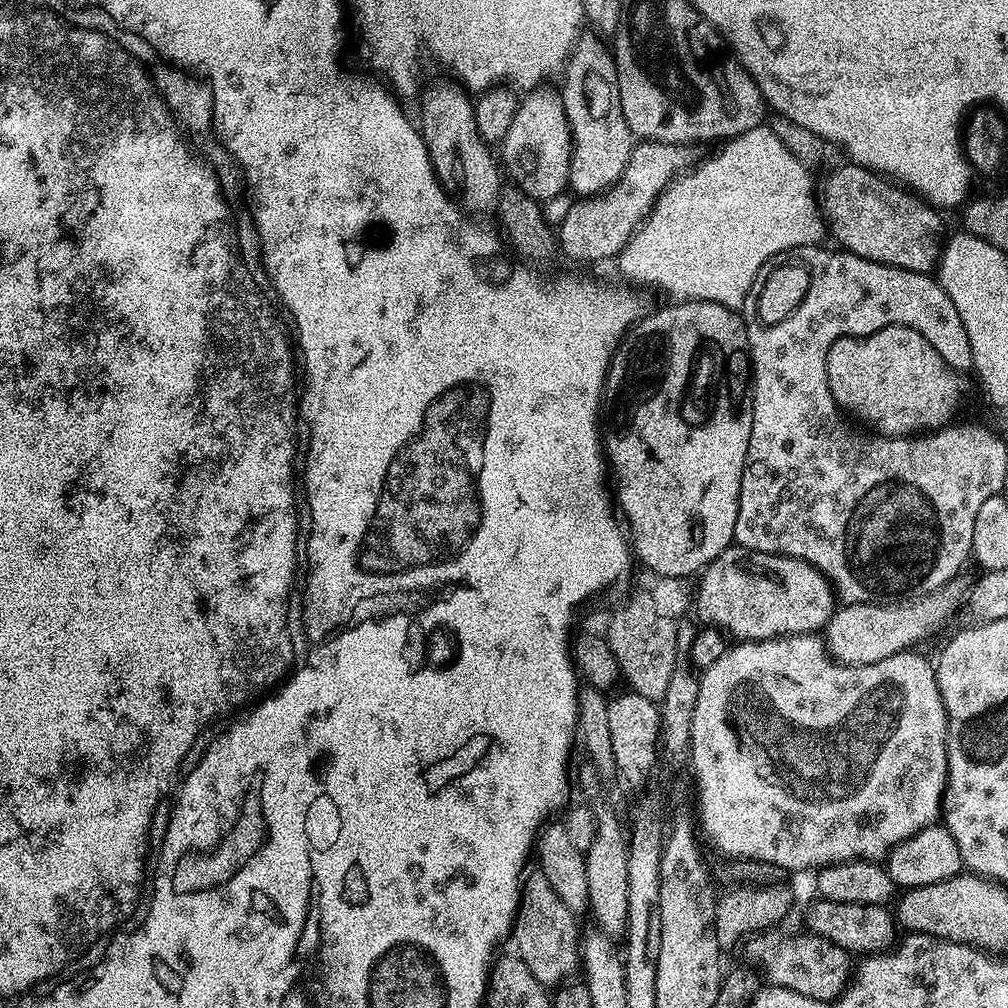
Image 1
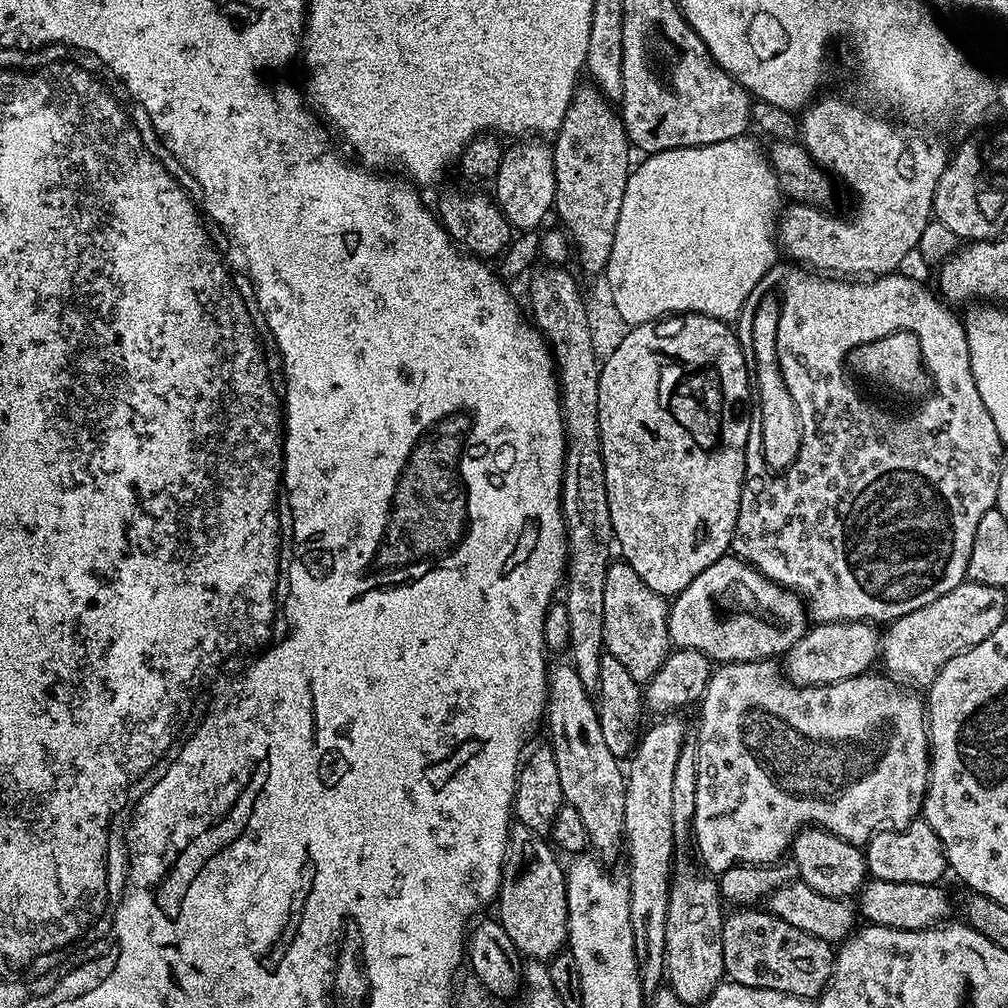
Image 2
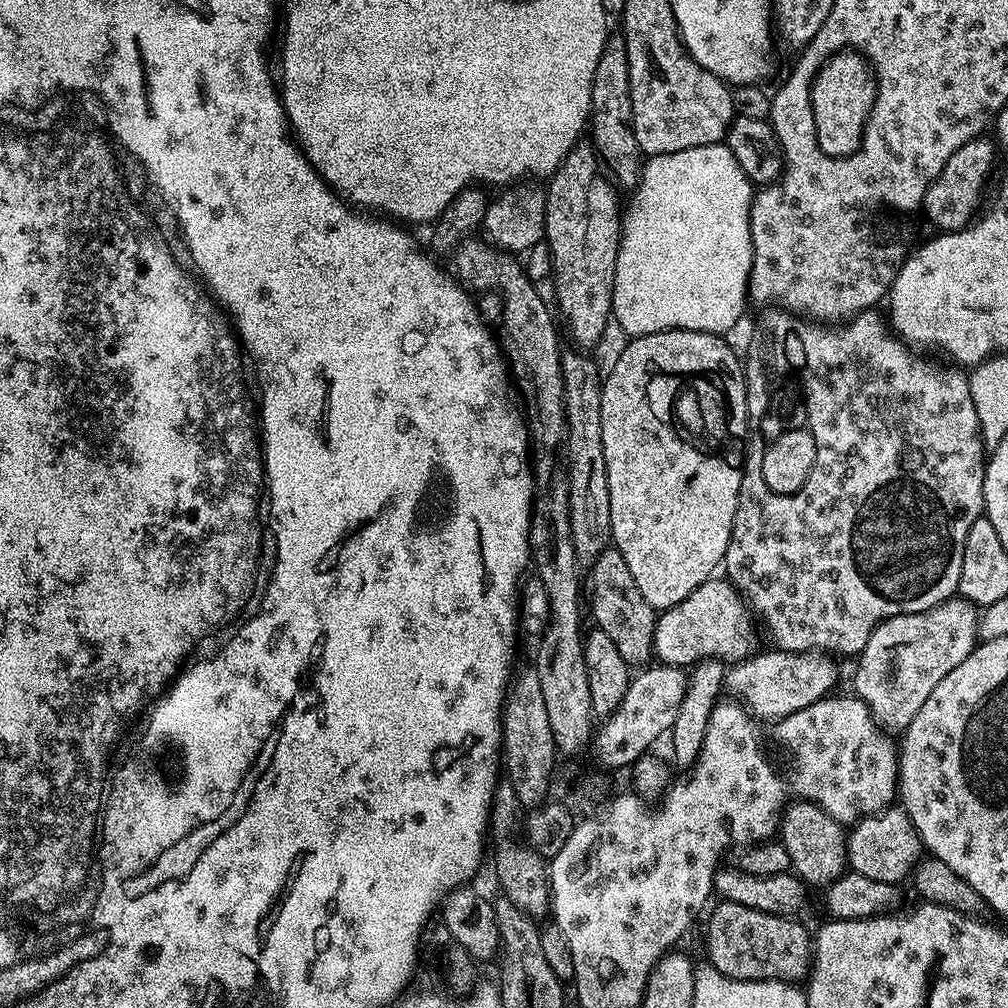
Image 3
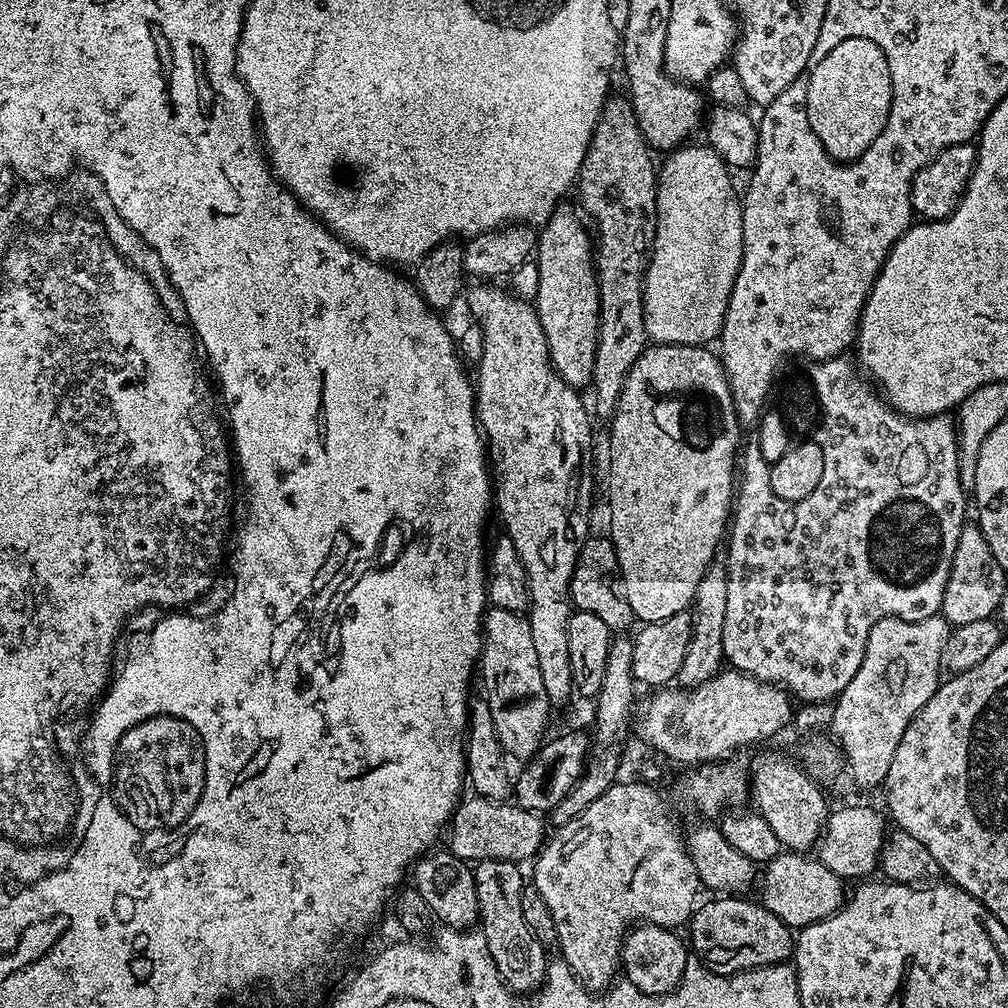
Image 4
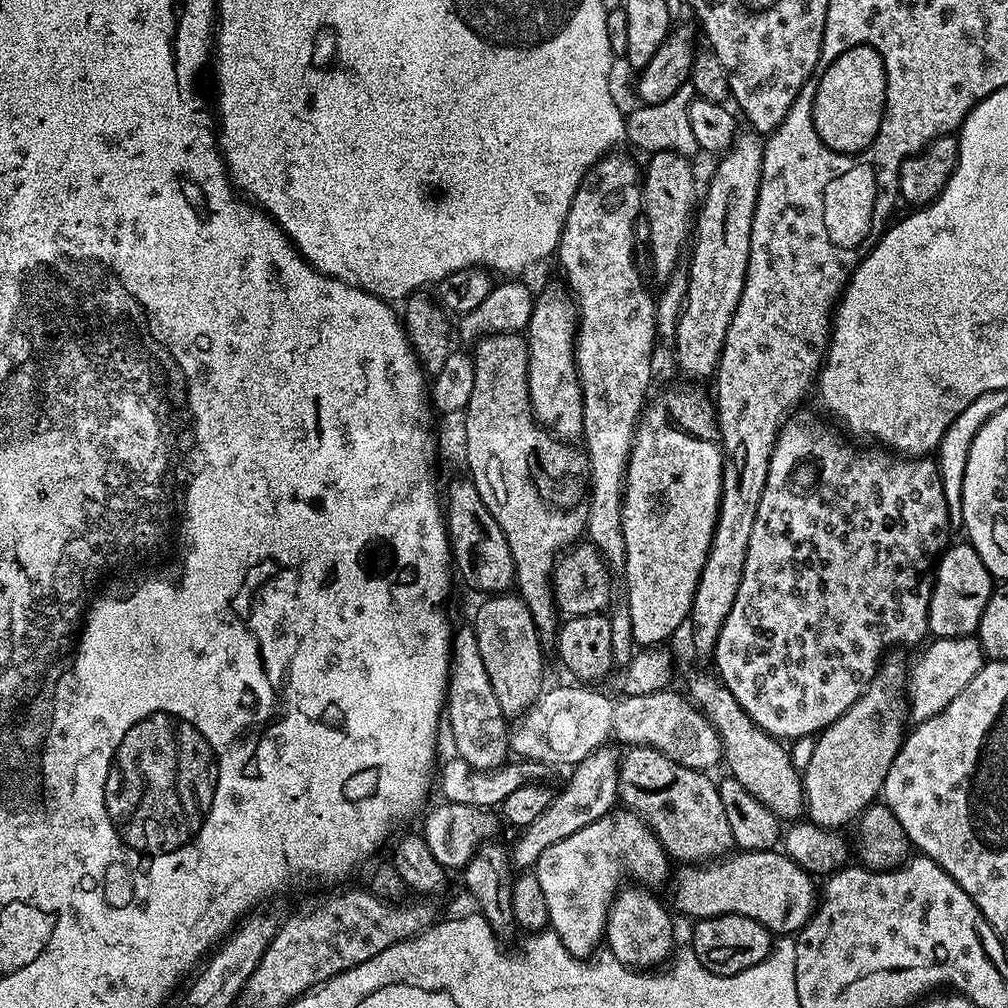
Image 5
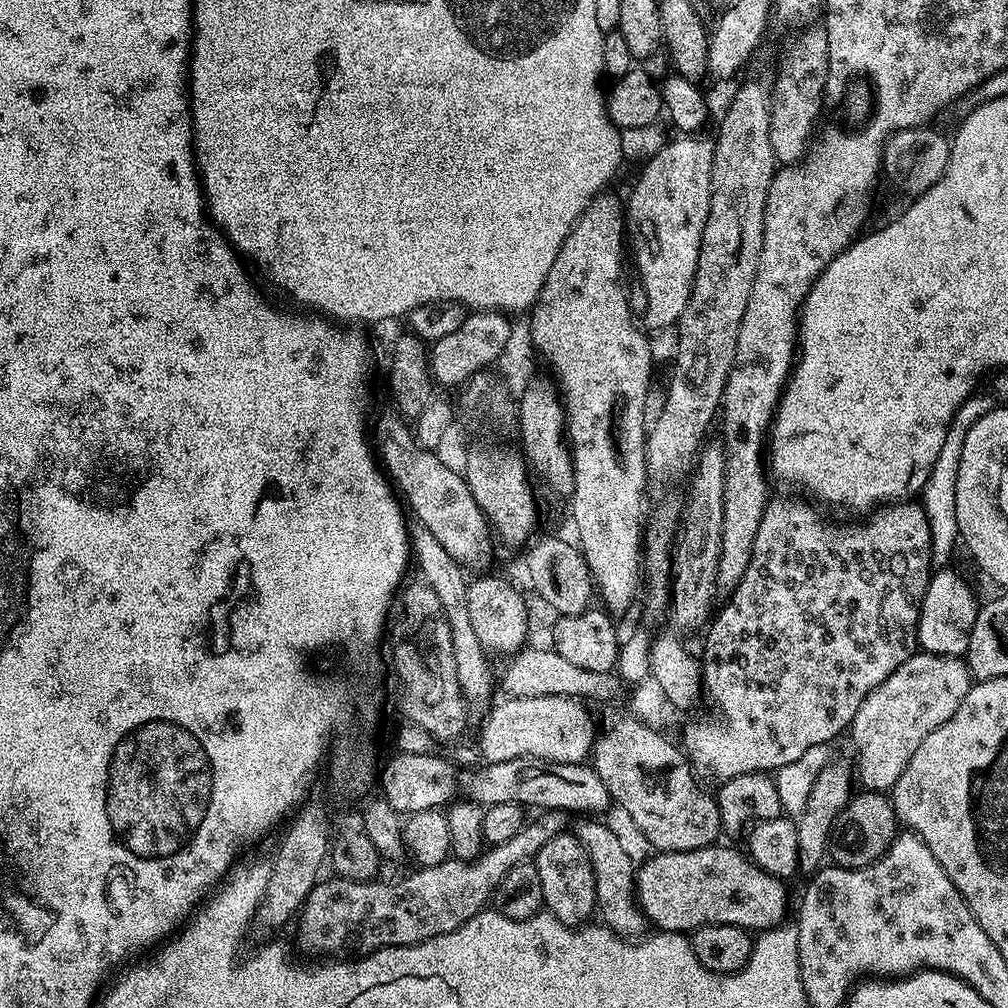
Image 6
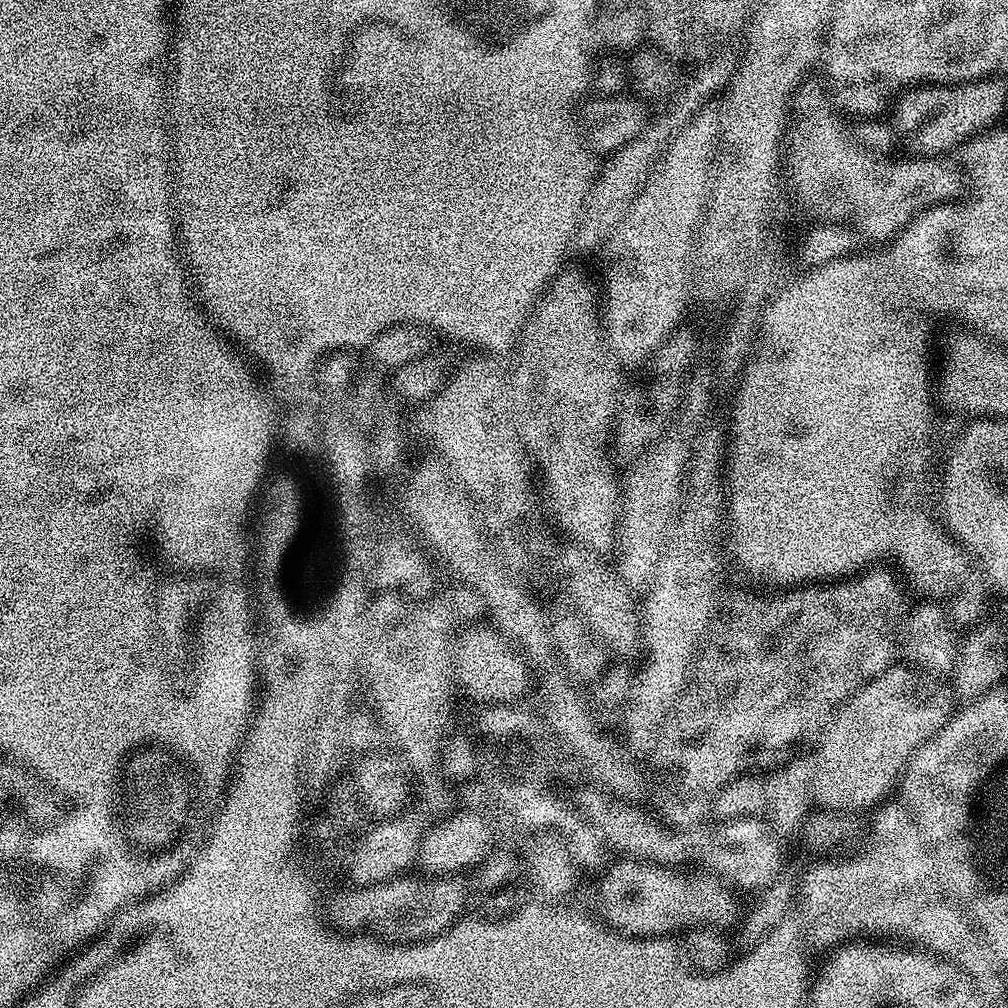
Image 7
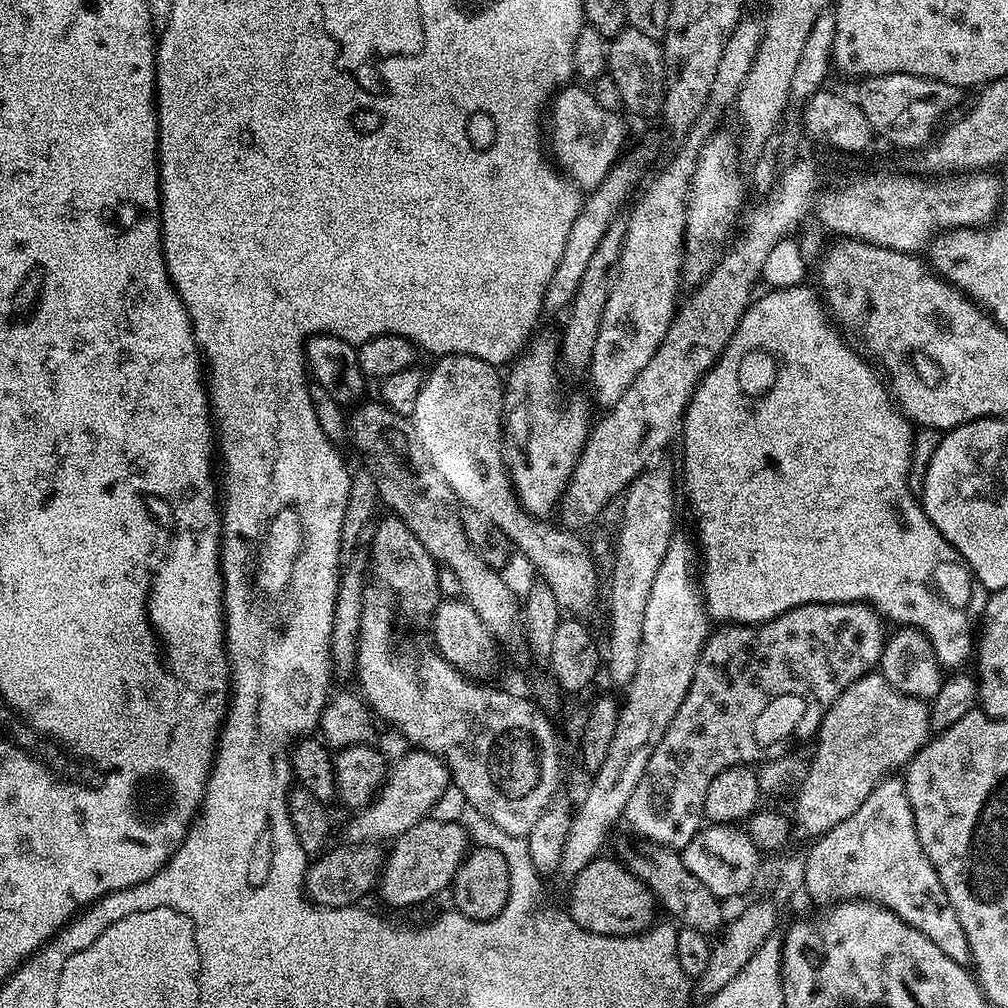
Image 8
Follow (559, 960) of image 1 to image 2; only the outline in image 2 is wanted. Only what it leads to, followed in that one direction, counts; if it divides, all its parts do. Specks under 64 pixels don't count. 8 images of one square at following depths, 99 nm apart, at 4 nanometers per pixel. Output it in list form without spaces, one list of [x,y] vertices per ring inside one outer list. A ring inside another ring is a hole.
[[[513,823],[508,830],[508,845],[504,855],[504,869],[500,879],[500,894],[498,905],[500,925],[510,934],[510,942],[520,951],[521,957],[529,961],[547,962],[567,945],[568,942],[568,907],[566,906],[566,871],[563,863],[556,861],[557,849],[545,837],[539,836],[534,830]]]

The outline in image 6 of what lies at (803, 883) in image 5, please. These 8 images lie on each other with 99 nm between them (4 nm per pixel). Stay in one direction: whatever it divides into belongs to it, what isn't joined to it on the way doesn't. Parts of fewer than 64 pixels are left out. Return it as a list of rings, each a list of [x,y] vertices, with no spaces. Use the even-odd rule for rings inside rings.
[[[709,846],[689,852],[660,852],[653,860],[639,865],[634,881],[634,895],[645,921],[653,924],[653,929],[662,932],[683,932],[691,934],[697,928],[707,924],[725,924],[738,926],[745,930],[763,930],[775,928],[785,923],[788,912],[788,892],[784,889],[785,881],[779,876],[764,872],[743,851],[735,852],[732,848]]]

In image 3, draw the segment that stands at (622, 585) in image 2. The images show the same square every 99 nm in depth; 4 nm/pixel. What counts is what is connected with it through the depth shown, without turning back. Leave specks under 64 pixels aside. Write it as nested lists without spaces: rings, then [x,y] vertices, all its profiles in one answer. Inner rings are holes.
[[[610,546],[606,550],[602,550],[599,558],[591,564],[589,572],[592,573],[589,576],[587,573],[586,576],[586,600],[592,603],[592,616],[596,619],[595,627],[600,628],[614,641],[614,646],[618,646],[618,654],[622,654],[622,658],[627,664],[630,666],[647,665],[654,656],[652,647],[654,646],[654,630],[658,612],[657,609],[650,606],[650,602],[646,602],[646,598],[642,598],[642,594],[638,594],[638,586],[634,586],[634,578],[626,567],[626,558],[622,558],[620,551],[614,546]]]

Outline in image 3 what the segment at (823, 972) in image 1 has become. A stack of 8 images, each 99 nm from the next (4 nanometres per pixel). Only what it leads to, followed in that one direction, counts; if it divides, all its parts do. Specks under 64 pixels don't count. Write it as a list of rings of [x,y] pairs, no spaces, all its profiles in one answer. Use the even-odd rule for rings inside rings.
[[[729,900],[717,905],[712,913],[707,913],[708,925],[704,928],[704,948],[711,967],[735,980],[800,982],[807,977],[814,940],[799,919],[750,910],[750,906],[738,906],[738,902]]]

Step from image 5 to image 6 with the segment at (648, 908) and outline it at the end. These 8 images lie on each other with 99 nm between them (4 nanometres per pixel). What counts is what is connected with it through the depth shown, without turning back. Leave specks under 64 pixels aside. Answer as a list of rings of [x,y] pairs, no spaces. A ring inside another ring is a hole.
[[[596,818],[581,820],[584,821],[574,829],[574,835],[576,843],[584,849],[588,861],[592,863],[592,873],[596,879],[596,903],[598,912],[604,915],[603,923],[618,936],[639,937],[645,931],[643,928],[646,928],[646,921],[634,895],[637,865],[632,865],[632,856],[624,849],[624,844],[616,837],[614,829],[599,824],[596,821],[599,819]]]

